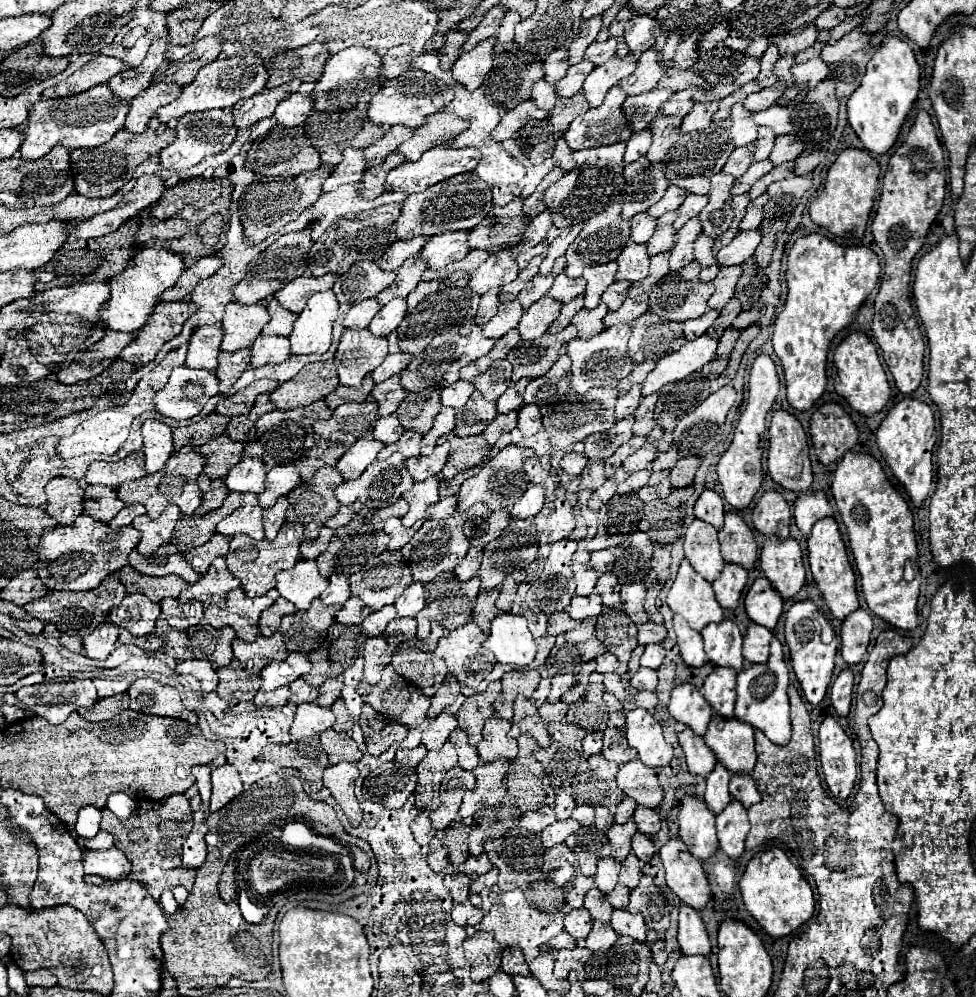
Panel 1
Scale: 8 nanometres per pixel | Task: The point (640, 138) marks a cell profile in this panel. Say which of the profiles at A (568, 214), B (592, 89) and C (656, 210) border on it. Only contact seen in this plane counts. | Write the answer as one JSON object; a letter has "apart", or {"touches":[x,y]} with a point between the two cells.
{"A":{"touches":[623,153]},"B":"apart","C":"apart"}

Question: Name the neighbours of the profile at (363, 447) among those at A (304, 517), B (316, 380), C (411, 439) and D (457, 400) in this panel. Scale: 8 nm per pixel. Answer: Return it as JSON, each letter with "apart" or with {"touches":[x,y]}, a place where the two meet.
{"A":{"touches":[339,472]},"B":"apart","C":{"touches":[379,451]},"D":"apart"}

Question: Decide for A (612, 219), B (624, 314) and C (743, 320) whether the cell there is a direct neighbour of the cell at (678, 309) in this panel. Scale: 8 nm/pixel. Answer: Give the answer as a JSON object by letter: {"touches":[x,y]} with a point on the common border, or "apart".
{"A":"apart","B":{"touches":[647,303]},"C":"apart"}

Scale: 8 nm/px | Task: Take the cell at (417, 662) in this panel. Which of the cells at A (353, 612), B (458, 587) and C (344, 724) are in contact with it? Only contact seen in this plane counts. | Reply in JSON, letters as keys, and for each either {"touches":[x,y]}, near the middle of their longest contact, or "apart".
{"A":"apart","B":{"touches":[425,637]},"C":"apart"}

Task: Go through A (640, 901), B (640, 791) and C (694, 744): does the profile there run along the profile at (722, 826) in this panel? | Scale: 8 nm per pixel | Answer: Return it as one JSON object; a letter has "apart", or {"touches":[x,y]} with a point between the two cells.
{"A":"apart","B":"apart","C":"apart"}

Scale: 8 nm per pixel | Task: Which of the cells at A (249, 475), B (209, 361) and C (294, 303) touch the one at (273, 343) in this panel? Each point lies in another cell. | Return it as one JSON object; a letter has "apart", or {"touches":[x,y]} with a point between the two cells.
{"A":"apart","B":"apart","C":"apart"}

